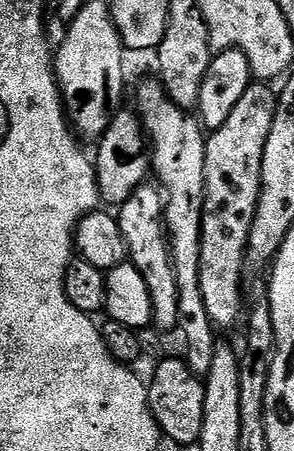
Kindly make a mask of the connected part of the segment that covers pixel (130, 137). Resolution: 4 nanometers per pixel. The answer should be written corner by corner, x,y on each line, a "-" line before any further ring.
116,111
112,115
111,125
97,140
99,153
94,153
93,159
99,199
104,205
124,204
137,189
143,187
153,166
149,155
149,137
144,129
143,121
134,111
131,112

